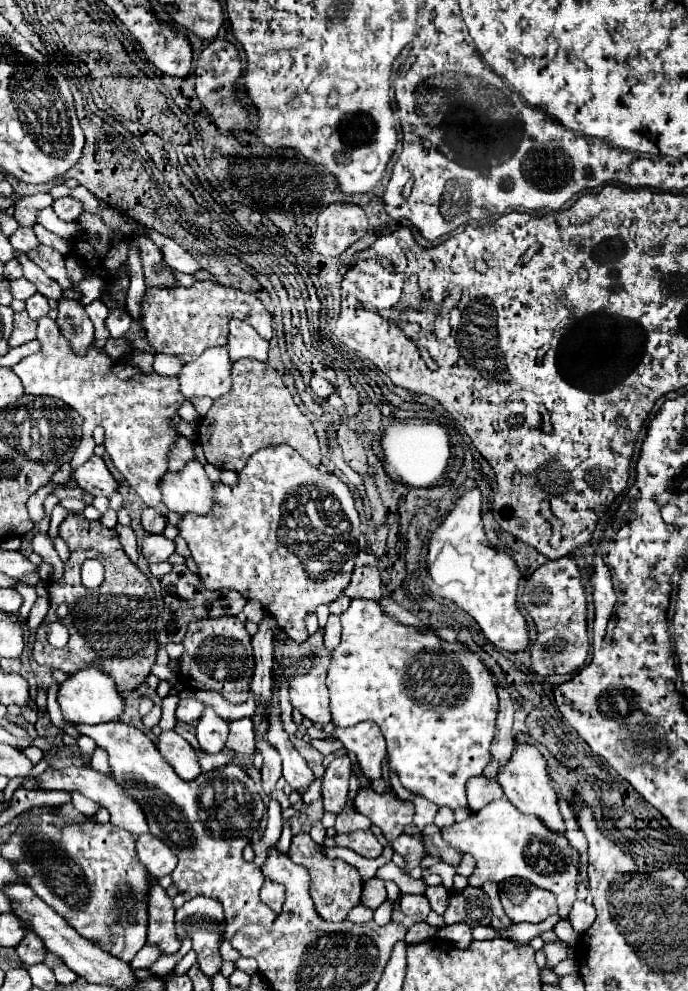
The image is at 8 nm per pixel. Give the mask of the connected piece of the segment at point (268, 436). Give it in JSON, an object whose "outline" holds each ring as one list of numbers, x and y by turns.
{"outline":[[243,358,233,364,233,388,229,394,219,396,207,416,201,418,197,428,197,444,203,448,205,458,219,470,243,470,251,454,263,446,287,444,295,448,311,466,321,464,319,438,311,420,295,404,285,388,281,376,267,364,253,358]]}

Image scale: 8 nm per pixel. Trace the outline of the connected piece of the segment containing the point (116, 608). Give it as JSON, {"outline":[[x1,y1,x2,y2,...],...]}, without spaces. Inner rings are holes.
{"outline":[[69,512,69,516,67,516,67,518,65,518,65,520,61,522,61,526,59,526,59,536,61,536,61,538,63,538,63,540,67,542,67,546,69,546,69,552,71,552,71,556,69,556,69,562,65,564,65,574,63,574,63,580,61,580,61,582,53,582,53,580,49,582,49,600,51,600,51,608,49,608,49,612,47,612,47,616,45,616,45,622,43,622,43,624,41,624,39,628,37,628,37,642,35,642,35,648,33,648,33,656,35,656,35,662,37,662,37,664,43,664,43,666,49,666,49,668,57,668,57,670,63,670,65,674,69,674,69,672,77,672,79,668,85,668,85,666,95,666,95,668,99,668,99,670,103,670,105,674,109,674,109,676,111,676,111,678,115,680,115,684,117,684,117,690,119,690,121,694,125,694,125,692,131,692,131,690,135,690,135,688,139,688,139,686,143,684,143,680,145,680,145,678,147,678,147,676,151,674,151,668,155,666,155,656,157,656,157,650,159,650,159,644,155,642,155,628,157,628,157,598,155,598,155,590,153,590,153,586,151,586,151,582,149,582,149,578,147,578,147,576,145,576,145,574,143,574,143,572,141,572,141,570,139,570,139,568,137,568,137,566,135,566,135,564,133,564,133,562,129,560,129,556,127,556,127,554,123,552,123,548,121,548,121,542,119,542,119,534,117,534,117,530,109,530,109,528,105,528,105,526,103,526,103,524,101,524,99,520,95,520,95,522,91,522,91,520,87,520,87,518,83,516,83,514,75,514,75,512],[87,558,97,558,97,560,99,560,99,562,101,562,101,564,105,566,105,580,103,580,103,584,101,584,101,588,99,588,97,592,91,592,91,590,85,590,85,588,83,588,83,584,81,584,81,576,79,576,79,572,81,572,81,564,83,564,83,562,85,562],[61,602,65,602,65,604,69,606,69,614,67,614,65,618,61,618,61,620,59,620,59,618,57,618,57,614,55,614,55,608,57,608,57,606,59,606],[57,620,59,620,59,622,61,622,63,626,67,626,67,630,69,630,69,642,67,642,67,646,63,646,63,648,55,648,55,646,51,646,51,644,47,642,47,626,49,626,51,622,57,622]]}

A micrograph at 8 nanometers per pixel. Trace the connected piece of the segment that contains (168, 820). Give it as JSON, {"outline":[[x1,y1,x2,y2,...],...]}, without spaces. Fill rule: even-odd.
{"outline":[[117,720,93,726,77,724,75,728,107,750,111,774,141,804,149,832,175,850,179,862,171,872,171,878,179,888,179,894,185,900,207,896,221,902,227,920,225,940,231,940,235,932,247,924,271,926,271,922,275,922,277,914,259,898,265,880,261,868,245,862,241,856,245,844,259,826,265,804,253,780,239,766,227,764,203,772,193,782,183,782,161,758,157,746,131,724],[253,822,257,822,257,826,253,826]]}

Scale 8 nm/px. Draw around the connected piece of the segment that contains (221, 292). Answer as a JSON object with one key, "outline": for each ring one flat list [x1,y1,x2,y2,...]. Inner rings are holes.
{"outline":[[195,282,189,288,177,286,173,290,147,288,141,308,145,330,151,346,163,354,179,354,185,362,195,360,205,348,227,344,227,322,231,318,245,320,251,324,261,338,269,340,273,336,271,314,259,302,255,294,245,294,241,290,217,284,217,282]]}

